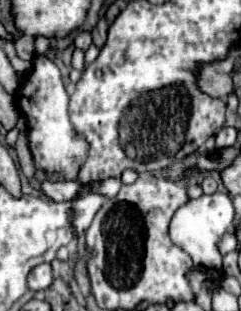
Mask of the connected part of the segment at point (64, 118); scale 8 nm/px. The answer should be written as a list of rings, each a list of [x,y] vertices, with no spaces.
[[[39,57],[33,65],[33,71],[29,73],[29,81],[25,83],[25,95],[17,95],[17,99],[25,99],[25,117],[29,121],[29,147],[33,153],[33,159],[39,169],[47,173],[63,173],[65,179],[75,179],[79,167],[85,161],[87,155],[87,145],[73,133],[73,125],[69,121],[67,105],[69,105],[69,95],[63,87],[61,73],[57,65],[47,59]]]

